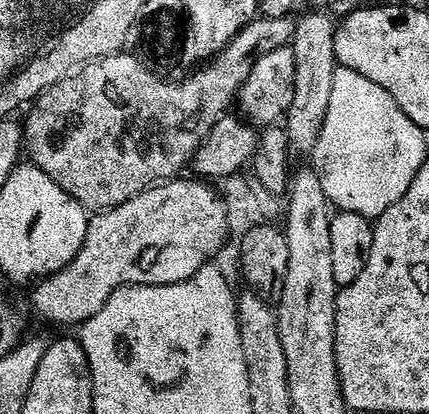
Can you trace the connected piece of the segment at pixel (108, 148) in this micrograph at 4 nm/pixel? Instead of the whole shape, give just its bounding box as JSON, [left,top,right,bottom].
[26,18,296,213]

